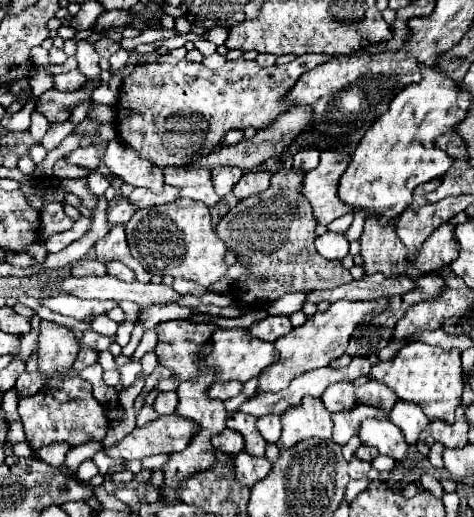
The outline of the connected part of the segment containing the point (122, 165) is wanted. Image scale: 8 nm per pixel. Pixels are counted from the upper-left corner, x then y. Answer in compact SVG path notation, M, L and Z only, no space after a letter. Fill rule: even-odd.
M110 141L104 153L104 165L132 187L144 187L152 193L162 193L164 171L150 161L142 161L134 149L120 141Z

